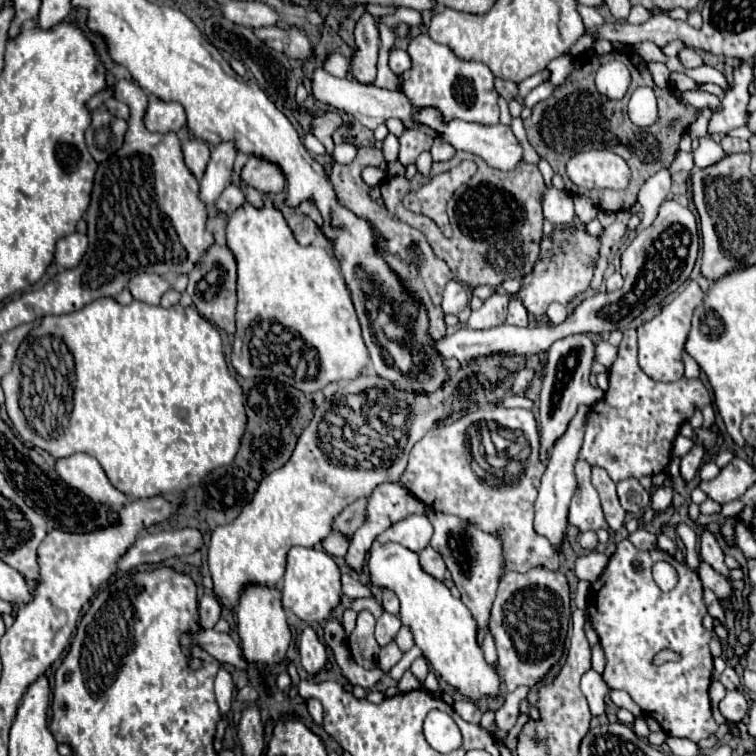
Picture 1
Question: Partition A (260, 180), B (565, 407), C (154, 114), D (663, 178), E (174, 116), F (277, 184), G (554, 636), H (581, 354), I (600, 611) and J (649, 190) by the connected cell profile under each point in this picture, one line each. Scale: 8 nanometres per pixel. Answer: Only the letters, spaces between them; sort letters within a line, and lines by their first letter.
A F
B H
C E
D J
G
I

